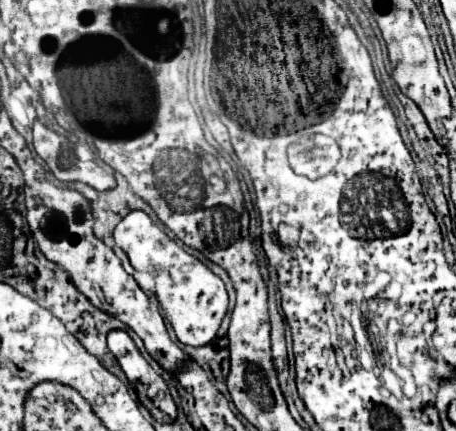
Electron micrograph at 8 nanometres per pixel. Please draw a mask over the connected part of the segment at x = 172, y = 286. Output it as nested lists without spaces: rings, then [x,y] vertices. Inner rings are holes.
[[[143,210],[129,212],[117,224],[113,238],[115,244],[125,250],[135,270],[145,270],[155,276],[155,296],[165,310],[179,342],[203,346],[213,340],[227,312],[227,290],[221,278],[215,276],[203,262],[187,254],[177,242],[173,242]]]

